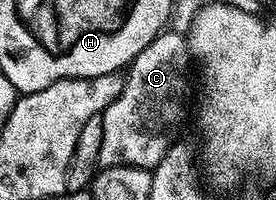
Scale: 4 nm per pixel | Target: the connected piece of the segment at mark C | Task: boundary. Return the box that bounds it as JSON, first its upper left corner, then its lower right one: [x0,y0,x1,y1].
[99,32,193,170]

